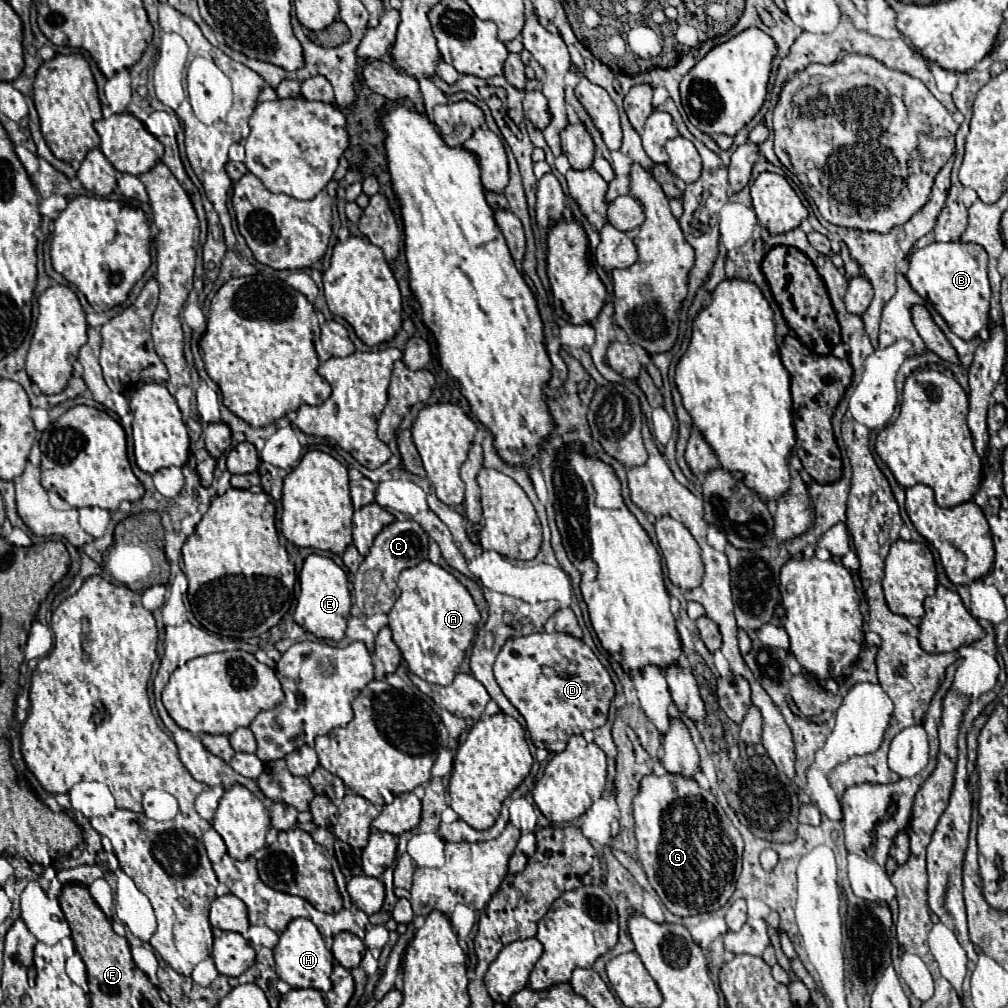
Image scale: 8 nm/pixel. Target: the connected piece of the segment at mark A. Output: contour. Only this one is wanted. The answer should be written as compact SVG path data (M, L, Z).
M430 560L404 570L398 578L398 588L402 594L388 614L394 642L408 662L410 672L426 682L448 686L454 680L466 650L473 643L480 621L478 606L466 586Z

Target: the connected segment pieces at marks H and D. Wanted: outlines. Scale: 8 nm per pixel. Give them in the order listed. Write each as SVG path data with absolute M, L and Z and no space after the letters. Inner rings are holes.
M294 918L286 930L280 934L280 942L274 948L276 974L292 988L316 988L320 992L328 992L332 986L332 952L326 948L322 934L318 928L306 918Z
M534 632L528 636L516 636L508 638L502 646L496 664L494 664L494 676L498 680L498 686L502 688L504 696L516 706L516 710L524 716L526 728L530 732L530 738L536 748L546 748L548 752L562 752L566 748L566 742L574 734L582 734L584 730L596 730L606 724L610 702L616 694L612 676L602 666L598 656L592 652L588 644L584 644L580 638L574 638L564 632ZM544 668L556 670L556 676L544 674Z

